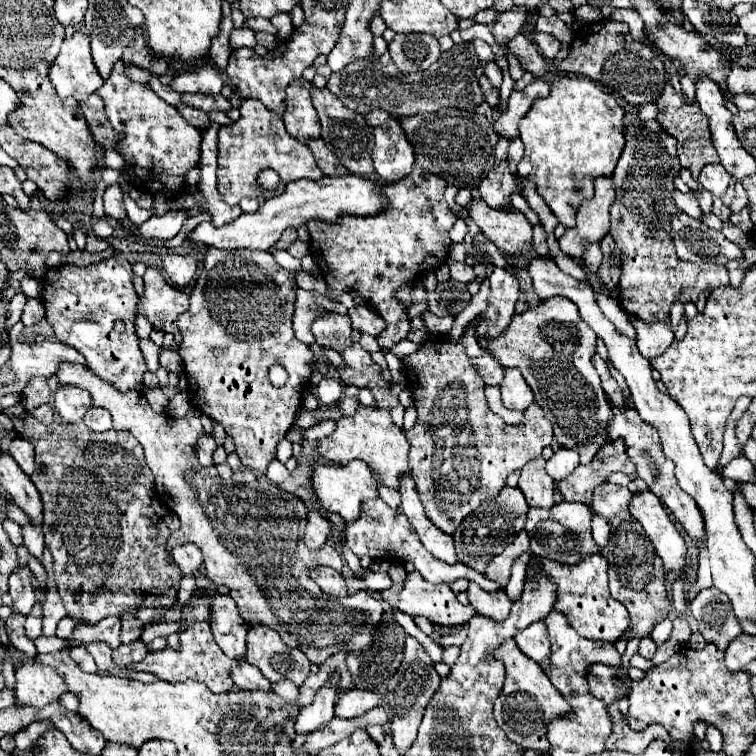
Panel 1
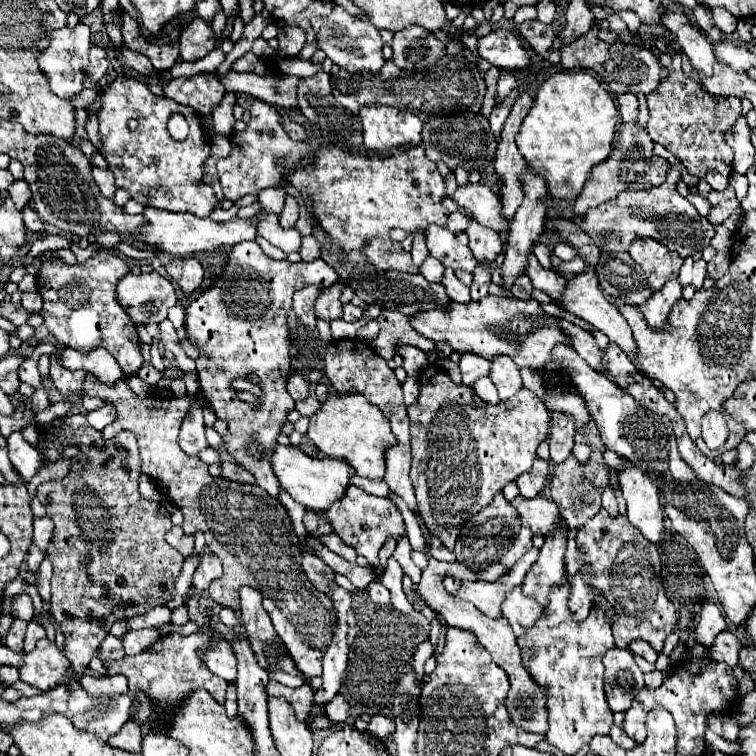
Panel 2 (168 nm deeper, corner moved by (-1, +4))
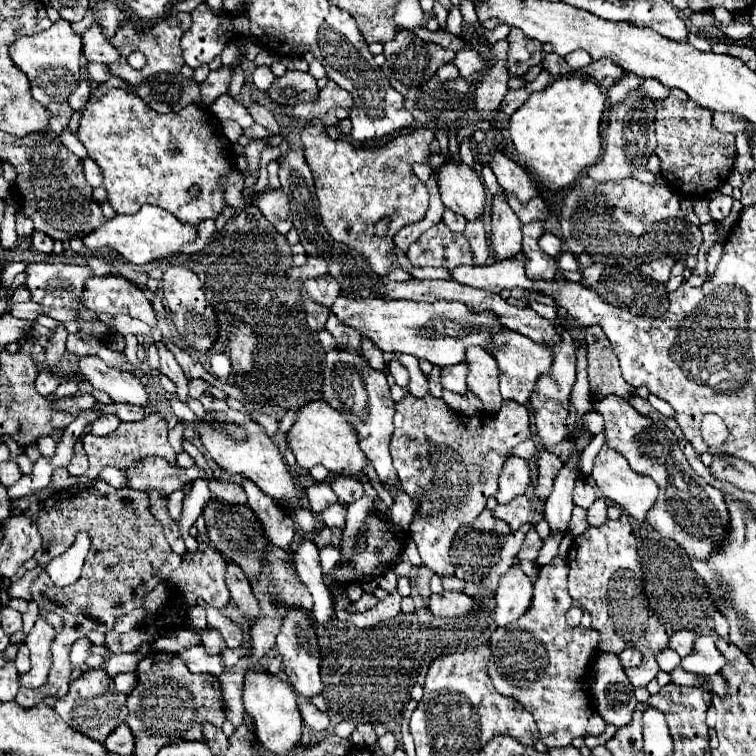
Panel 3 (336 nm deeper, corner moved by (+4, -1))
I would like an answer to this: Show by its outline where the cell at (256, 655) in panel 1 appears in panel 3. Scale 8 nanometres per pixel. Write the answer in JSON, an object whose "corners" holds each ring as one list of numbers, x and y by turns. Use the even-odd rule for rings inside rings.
{"corners":[[225,558,225,562,227,562,225,582,227,582,227,588,231,592,231,600,237,604,239,610,257,610,259,602,255,600,255,596,251,592,251,586,249,586,245,572,237,564,233,564,231,560]]}

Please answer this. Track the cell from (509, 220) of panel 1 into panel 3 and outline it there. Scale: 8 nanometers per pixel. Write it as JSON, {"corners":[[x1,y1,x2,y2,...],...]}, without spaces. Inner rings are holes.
{"corners":[[443,162,439,172,435,172,441,200,453,212,465,216,467,220,477,218,483,212,485,188,481,178,467,164]]}

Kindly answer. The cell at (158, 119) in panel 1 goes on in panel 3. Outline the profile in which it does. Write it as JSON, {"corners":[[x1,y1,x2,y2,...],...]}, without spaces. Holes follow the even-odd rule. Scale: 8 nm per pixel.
{"corners":[[107,90,95,104,85,106,75,136,87,148,89,156,101,166,105,176,103,188,107,190,107,200,119,214,131,214,137,212,143,204,151,204,169,210,179,222,197,226,207,218,217,220,227,206,223,198,223,178,229,176,235,168,233,148,223,134,219,118,215,118,215,114,205,106,189,104,173,114,157,114,127,90],[191,188,199,188,199,194,191,196]]}

